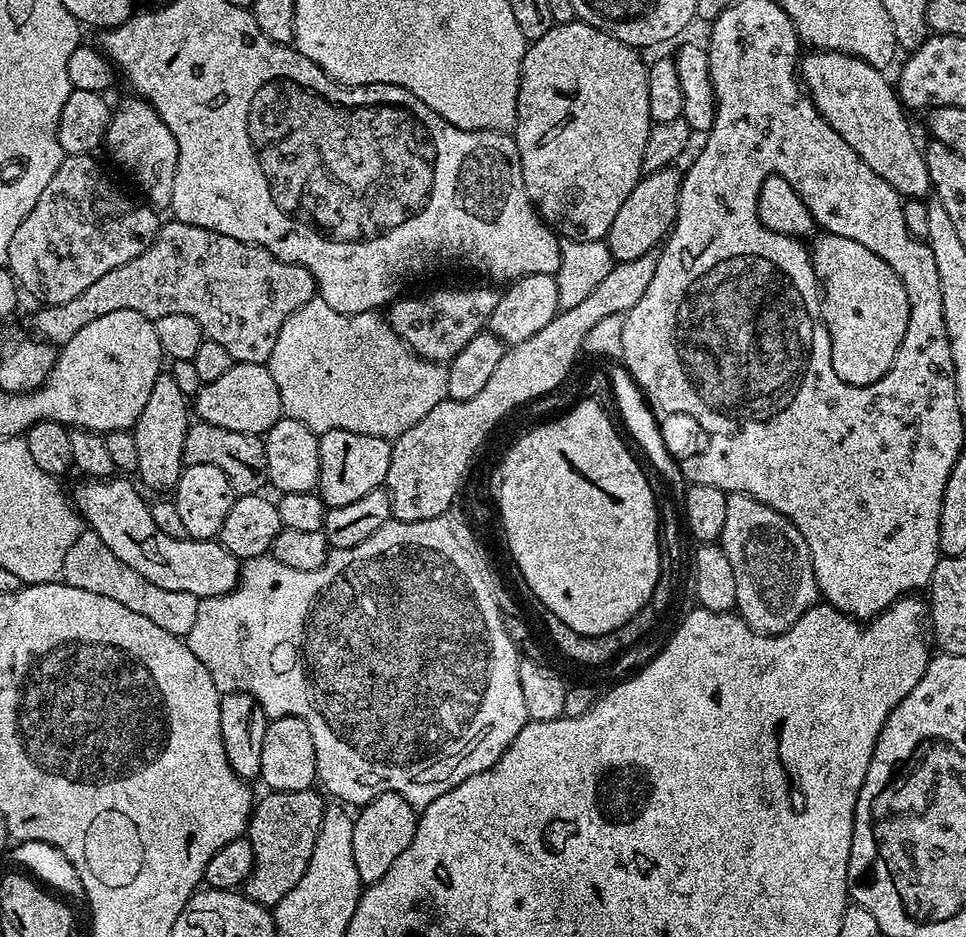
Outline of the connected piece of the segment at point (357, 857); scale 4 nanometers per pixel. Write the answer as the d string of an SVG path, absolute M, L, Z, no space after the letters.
M378 792L367 801L368 805L359 813L355 813L352 822L352 853L354 854L354 866L358 866L361 885L367 886L382 878L386 870L410 846L416 832L418 819L417 809L405 796L398 792Z

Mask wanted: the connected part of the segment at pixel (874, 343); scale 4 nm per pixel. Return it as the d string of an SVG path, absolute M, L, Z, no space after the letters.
M821 231L819 235L810 243L810 255L818 292L824 295L820 300L820 308L818 304L818 316L826 333L826 351L832 360L834 374L838 374L842 382L861 388L878 382L888 373L902 346L910 318L906 286L902 286L898 274L894 274L894 270L890 270L890 266L886 266L886 262L882 262L874 250L866 250L866 246L833 232Z

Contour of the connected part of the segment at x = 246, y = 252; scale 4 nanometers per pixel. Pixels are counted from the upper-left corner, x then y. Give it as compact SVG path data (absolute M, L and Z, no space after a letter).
M175 218L169 221L169 224L168 221L161 223L156 241L138 258L130 258L130 262L114 266L110 274L102 274L98 282L86 286L78 298L70 298L70 302L65 304L37 307L35 335L53 346L62 346L70 342L70 338L74 338L82 326L90 326L94 318L114 314L114 310L134 310L153 322L166 314L186 314L198 322L207 339L218 342L218 346L226 346L233 361L267 365L284 319L291 312L306 306L306 302L317 295L316 279L310 270L297 264L284 264L265 248L243 244L238 242L238 238L206 230L202 226L183 224Z

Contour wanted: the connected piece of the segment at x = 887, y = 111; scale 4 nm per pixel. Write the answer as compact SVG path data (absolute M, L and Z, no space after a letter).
M812 50L809 53L799 61L798 76L820 117L900 197L927 197L932 183L921 145L916 145L916 136L904 117L906 109L900 103L897 89L888 85L885 73L845 52Z

